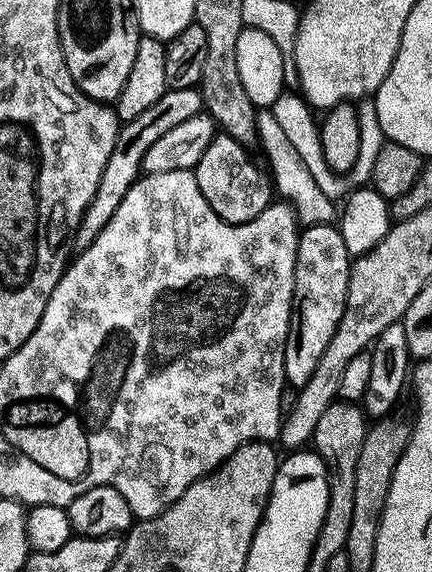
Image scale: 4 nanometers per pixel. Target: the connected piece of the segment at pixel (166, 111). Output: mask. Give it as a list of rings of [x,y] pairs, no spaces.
[[[198,88],[187,90],[170,90],[154,107],[149,107],[145,115],[137,115],[137,119],[126,122],[120,128],[117,147],[109,159],[109,167],[105,167],[105,175],[101,179],[101,187],[93,199],[93,203],[87,208],[87,213],[83,216],[83,222],[79,224],[77,234],[78,248],[85,250],[109,227],[113,215],[117,215],[117,207],[125,203],[125,195],[141,180],[145,155],[157,144],[160,139],[165,139],[173,127],[181,127],[181,123],[186,123],[188,119],[193,119],[198,113],[204,112],[203,95]]]

